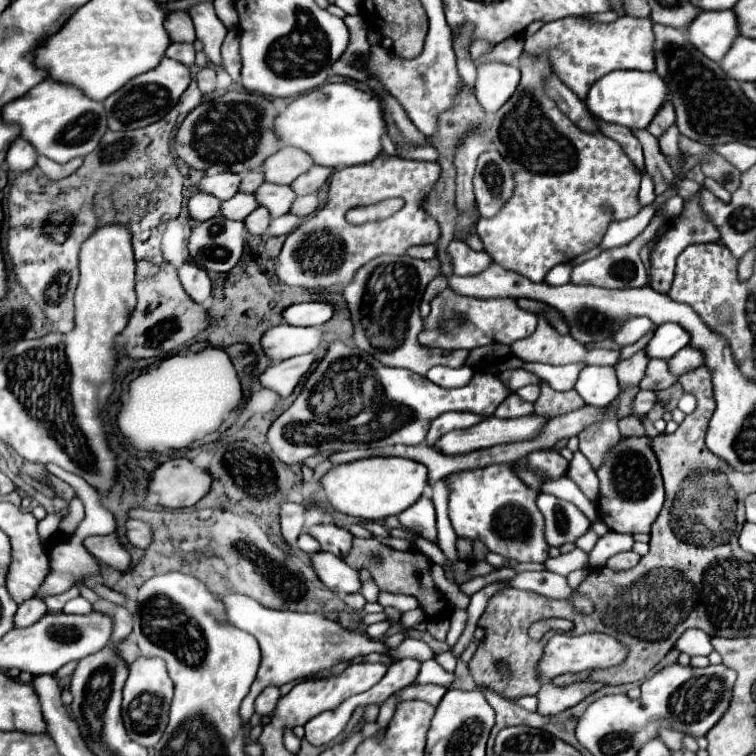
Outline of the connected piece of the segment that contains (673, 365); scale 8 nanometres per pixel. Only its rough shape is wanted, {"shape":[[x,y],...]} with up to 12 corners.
{"shape":[[682,348],[668,360],[672,376],[680,378],[702,366],[702,356],[694,348]]}

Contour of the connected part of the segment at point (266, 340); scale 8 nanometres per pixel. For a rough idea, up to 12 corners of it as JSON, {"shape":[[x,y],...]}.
{"shape":[[278,324],[260,346],[280,362],[316,350],[320,328]]}

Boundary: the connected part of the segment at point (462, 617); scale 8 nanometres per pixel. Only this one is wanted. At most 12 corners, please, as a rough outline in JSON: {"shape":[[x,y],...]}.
{"shape":[[454,610],[446,642],[454,646],[466,624],[466,610]]}

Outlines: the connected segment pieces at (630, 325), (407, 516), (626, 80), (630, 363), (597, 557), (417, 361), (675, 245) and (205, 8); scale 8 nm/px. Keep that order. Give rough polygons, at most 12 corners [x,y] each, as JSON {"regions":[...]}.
{"regions":[[[630,316],[616,332],[620,346],[636,342],[652,328],[646,316]],[[422,496],[398,514],[402,528],[436,544],[434,504]],[[614,70],[592,84],[592,116],[646,128],[668,94],[656,72]],[[644,352],[614,366],[620,392],[642,380]],[[604,534],[590,552],[590,566],[606,566],[618,552],[632,550],[630,534]],[[378,256],[344,288],[354,344],[420,376],[464,366],[424,348],[418,304],[438,260]],[[684,204],[652,250],[652,282],[668,292],[676,256],[694,242],[720,240],[700,212]],[[213,3],[194,4],[188,12],[204,54],[220,66],[226,26]]]}

